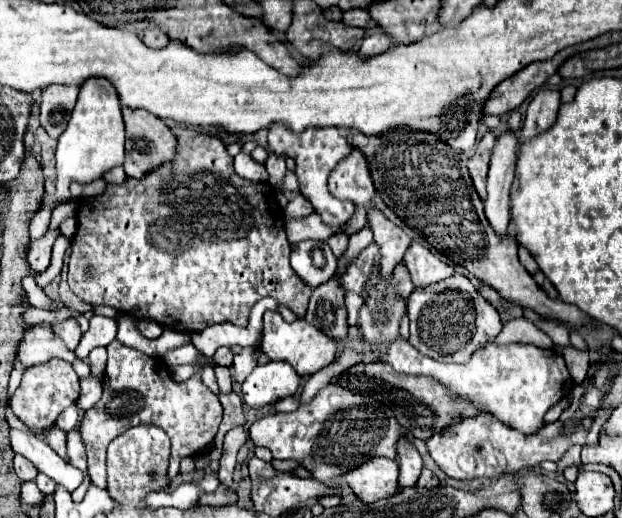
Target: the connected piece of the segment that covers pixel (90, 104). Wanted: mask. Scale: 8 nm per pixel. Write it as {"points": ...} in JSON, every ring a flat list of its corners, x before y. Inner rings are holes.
{"points":[[90,76,79,89,78,102,68,122,66,132,58,138,56,148,56,192,45,194,41,209,71,200,70,182,92,182,102,174,124,162,124,122,120,112,120,96,114,84,100,76]]}

